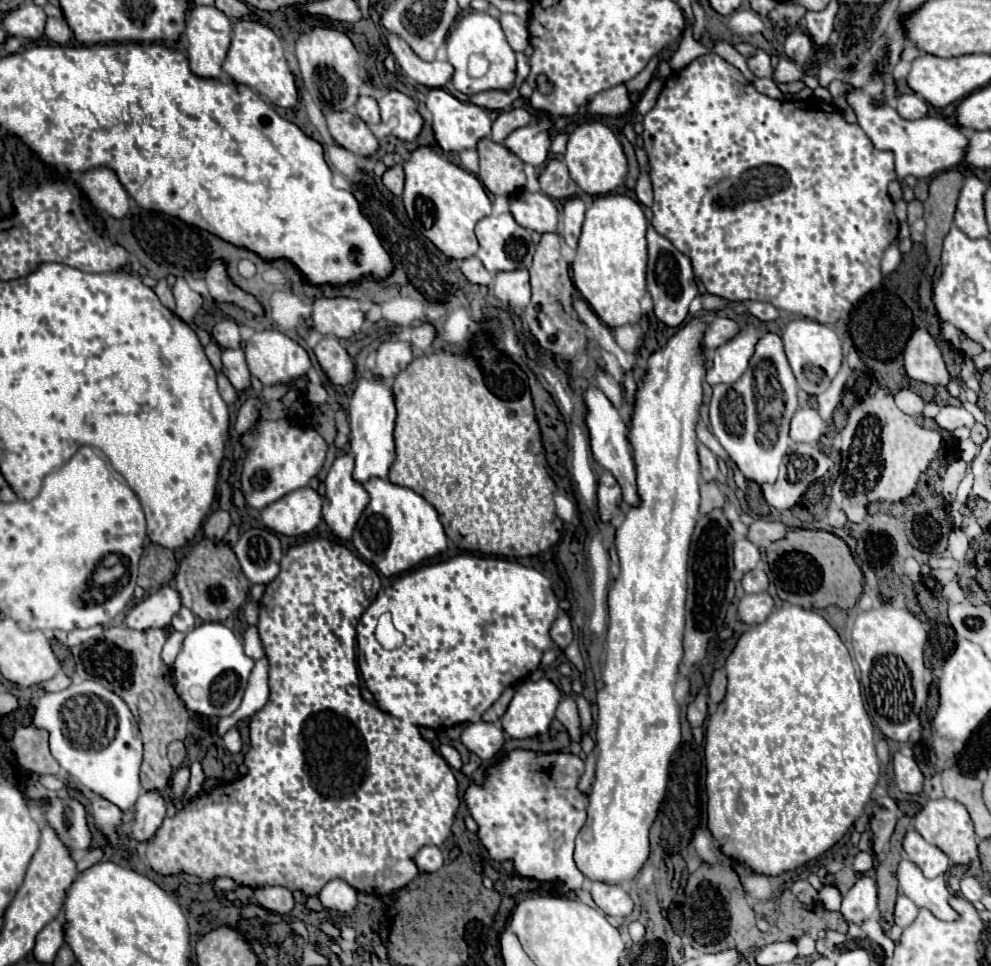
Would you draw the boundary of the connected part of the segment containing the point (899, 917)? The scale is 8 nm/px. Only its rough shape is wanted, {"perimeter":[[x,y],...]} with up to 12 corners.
{"perimeter":[[897,897],[895,923],[903,929],[915,921],[919,907]]}

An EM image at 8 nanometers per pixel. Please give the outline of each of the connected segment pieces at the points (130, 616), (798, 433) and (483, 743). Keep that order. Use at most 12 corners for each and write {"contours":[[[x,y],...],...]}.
{"contours":[[[169,585],[125,613],[131,629],[165,627],[181,609]],[[811,407],[791,419],[793,441],[819,441],[825,421]],[[471,723],[461,741],[483,761],[499,757],[505,733],[495,723]]]}

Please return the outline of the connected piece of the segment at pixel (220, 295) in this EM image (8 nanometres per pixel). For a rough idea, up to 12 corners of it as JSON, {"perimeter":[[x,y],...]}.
{"perimeter":[[213,259],[205,271],[211,297],[253,315],[263,305],[233,283],[227,263]]}

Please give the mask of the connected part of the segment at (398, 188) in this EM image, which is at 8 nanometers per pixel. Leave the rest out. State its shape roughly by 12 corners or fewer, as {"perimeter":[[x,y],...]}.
{"perimeter":[[401,165],[389,167],[383,185],[397,197],[403,193]]}

